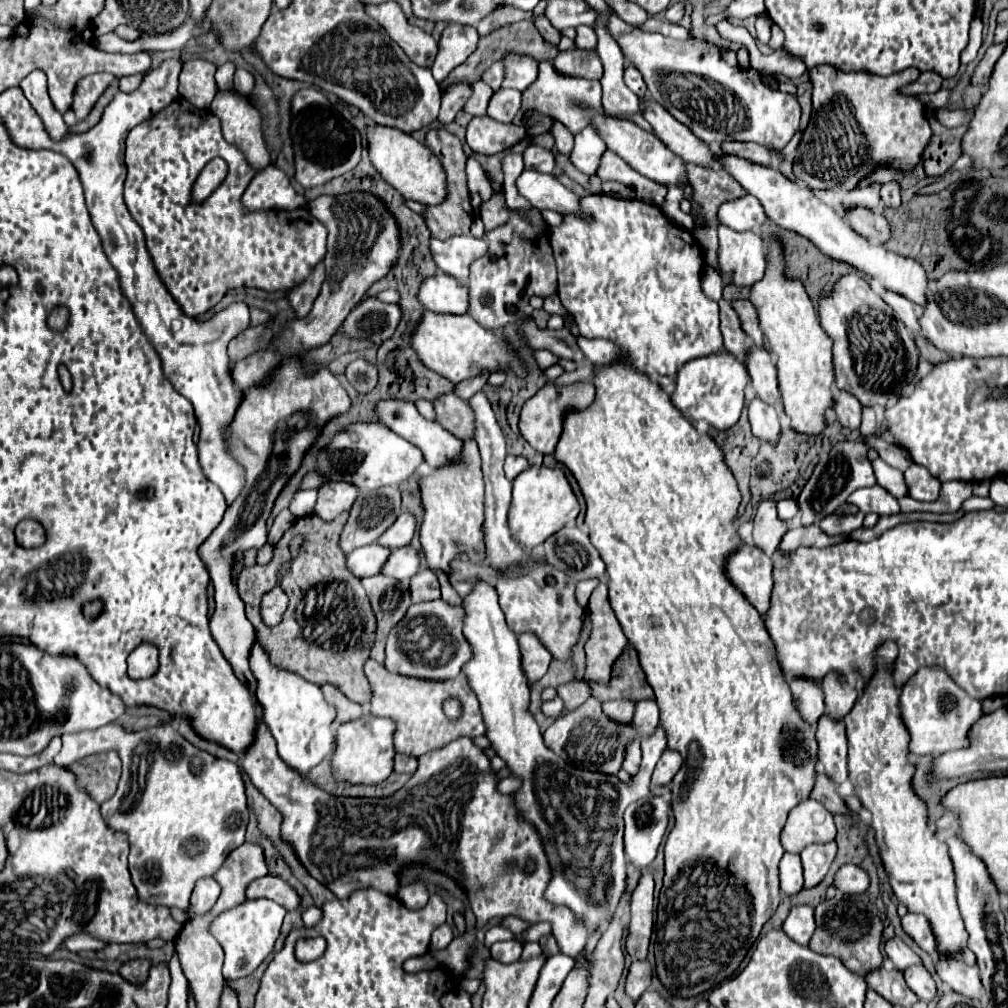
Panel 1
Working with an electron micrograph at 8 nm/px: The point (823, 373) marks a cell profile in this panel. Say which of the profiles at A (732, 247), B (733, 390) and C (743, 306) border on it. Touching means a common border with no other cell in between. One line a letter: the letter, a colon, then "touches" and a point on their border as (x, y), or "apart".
A: touches (764, 270)
B: apart
C: touches (757, 319)

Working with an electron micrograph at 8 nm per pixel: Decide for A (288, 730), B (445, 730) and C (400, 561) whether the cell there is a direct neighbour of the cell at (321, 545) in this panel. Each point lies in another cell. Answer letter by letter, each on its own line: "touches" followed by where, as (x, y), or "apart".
A: touches (283, 667)
B: touches (368, 681)
C: apart

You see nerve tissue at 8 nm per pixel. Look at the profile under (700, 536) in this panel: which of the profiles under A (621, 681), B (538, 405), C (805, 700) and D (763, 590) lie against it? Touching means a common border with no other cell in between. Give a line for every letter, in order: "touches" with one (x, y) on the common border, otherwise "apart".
A: touches (643, 669)
B: touches (575, 411)
C: touches (796, 705)
D: touches (738, 588)

